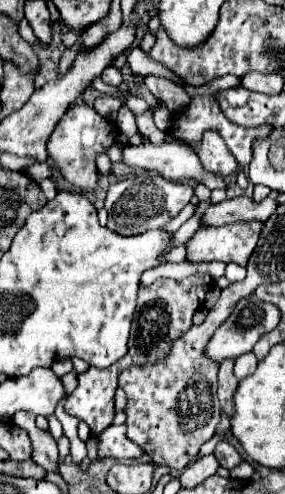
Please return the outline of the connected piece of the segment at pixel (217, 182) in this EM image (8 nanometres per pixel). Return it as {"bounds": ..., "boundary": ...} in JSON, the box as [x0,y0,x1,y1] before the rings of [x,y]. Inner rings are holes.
{"bounds":[124,136,226,190],"boundary":[[[142,136],[142,142],[138,146],[128,146],[124,150],[124,162],[150,172],[158,172],[168,180],[192,178],[196,182],[210,186],[210,190],[226,188],[224,178],[206,172],[200,164],[198,154],[192,148],[186,148],[186,144],[170,142],[154,146],[148,140],[148,136]]]}

